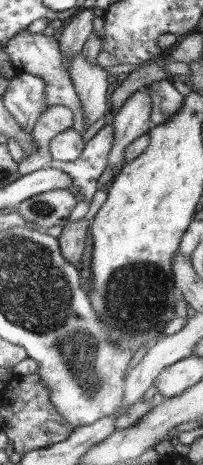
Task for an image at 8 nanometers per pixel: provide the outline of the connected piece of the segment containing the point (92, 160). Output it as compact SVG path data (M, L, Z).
M110 122L103 127L82 150L74 161L57 162L52 159L50 168L60 169L73 179L73 185L79 187L80 193L85 197L77 209L73 209L73 217L69 221L74 222L85 217L93 196L96 193L97 182L107 168L108 154L113 142L114 130Z

